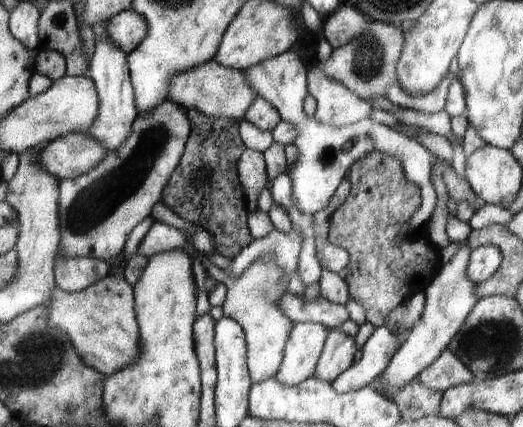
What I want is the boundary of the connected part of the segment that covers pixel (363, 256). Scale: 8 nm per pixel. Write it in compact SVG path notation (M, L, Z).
M372 151L368 153L366 157L356 161L352 165L350 173L348 173L350 181L350 195L346 197L346 201L336 209L332 215L332 229L331 229L331 241L334 245L340 246L341 248L346 249L350 255L350 261L348 262L347 268L343 269L343 279L346 280L348 284L348 290L350 297L356 299L360 303L360 307L364 307L365 317L368 322L374 325L375 328L380 328L384 326L384 321L386 317L392 314L392 311L396 310L396 307L399 307L403 302L407 302L414 296L414 293L420 294L426 291L426 287L430 286L430 283L434 280L435 275L438 272L438 265L440 264L438 257L438 249L433 246L430 242L430 239L427 237L426 233L424 234L410 234L402 235L402 229L404 225L412 219L412 215L416 215L416 211L420 209L420 206L423 203L422 193L420 192L420 187L416 183L408 181L407 177L404 177L404 169L402 169L402 163L386 153L378 153L378 151Z

